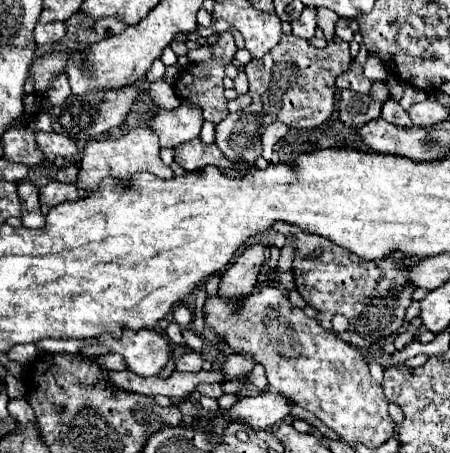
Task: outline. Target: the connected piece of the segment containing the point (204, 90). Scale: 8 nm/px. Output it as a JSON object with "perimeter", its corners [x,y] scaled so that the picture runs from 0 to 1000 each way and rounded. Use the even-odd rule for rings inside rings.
{"perimeter":[[[493,71],[493,79],[471,97],[471,128],[458,132],[458,137],[427,137],[413,150],[400,150],[400,159],[391,168],[391,181],[387,181],[387,203],[400,216],[400,225],[436,230],[449,243],[453,265],[462,265],[471,274],[484,274],[493,260],[507,256],[507,238],[502,238],[507,221],[498,216],[493,177],[498,177],[498,146],[520,132],[524,110],[529,106],[520,97],[516,75],[511,71]]]}

